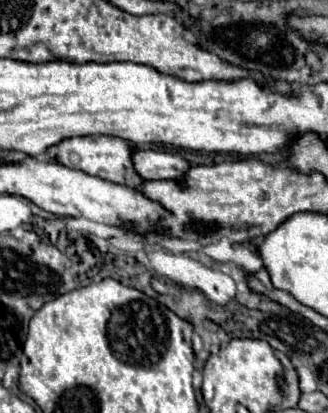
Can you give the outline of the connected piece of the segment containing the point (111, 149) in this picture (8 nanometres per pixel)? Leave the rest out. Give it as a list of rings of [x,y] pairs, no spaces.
[[[81,136],[81,138],[65,138],[63,142],[47,148],[49,158],[53,158],[55,162],[67,166],[67,168],[75,168],[81,170],[85,174],[97,176],[101,180],[113,182],[113,184],[121,184],[121,186],[129,186],[135,188],[139,186],[139,182],[143,182],[133,166],[131,166],[131,144],[123,142],[121,138],[111,138],[111,136]]]

